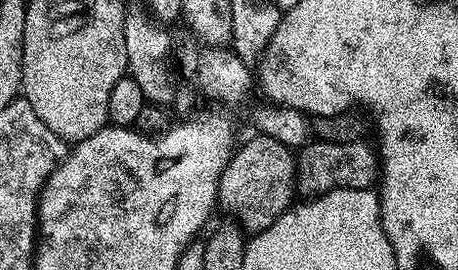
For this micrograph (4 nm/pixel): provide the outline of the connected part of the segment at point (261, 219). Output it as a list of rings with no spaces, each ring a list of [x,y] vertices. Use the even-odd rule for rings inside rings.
[[[252,134],[247,144],[240,146],[231,157],[231,164],[219,180],[220,208],[229,211],[244,232],[269,229],[286,211],[292,210],[297,196],[297,155],[292,148],[273,141],[268,135]]]

